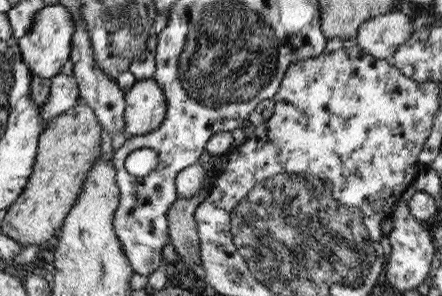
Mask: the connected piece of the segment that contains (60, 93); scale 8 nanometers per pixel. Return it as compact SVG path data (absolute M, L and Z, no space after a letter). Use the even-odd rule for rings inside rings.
M60 73L52 78L48 101L41 105L41 116L45 126L59 115L71 111L80 100L80 89L76 77Z

